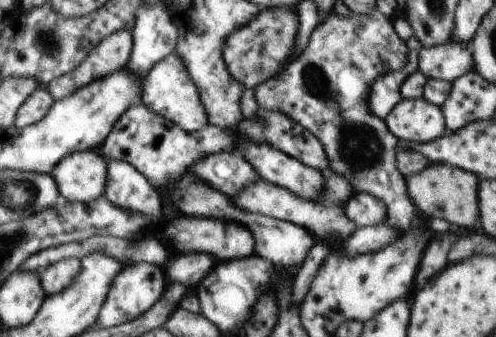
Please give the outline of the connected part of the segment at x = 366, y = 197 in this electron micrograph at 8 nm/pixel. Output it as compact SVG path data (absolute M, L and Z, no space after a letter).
M366 192L354 193L342 206L347 218L357 226L373 226L387 218L387 206L383 200Z

